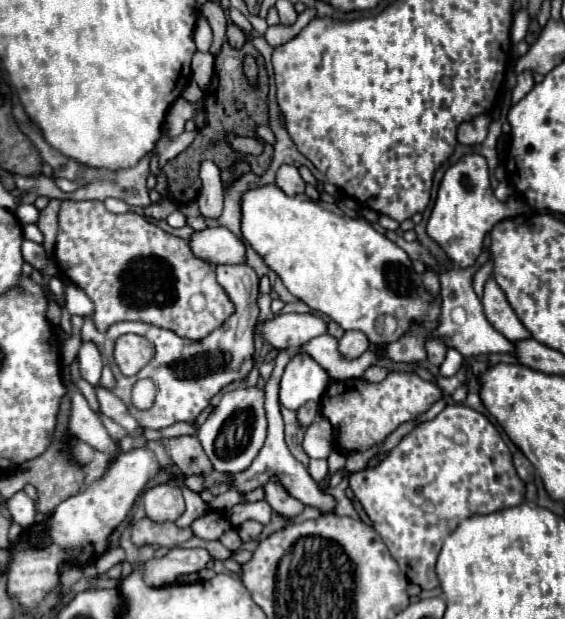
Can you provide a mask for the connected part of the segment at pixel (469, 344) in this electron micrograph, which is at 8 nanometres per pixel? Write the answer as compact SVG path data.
M490 233L484 239L484 252L479 256L477 264L471 268L455 268L451 272L441 272L439 274L439 282L441 282L441 318L439 318L439 328L435 330L437 336L441 336L445 340L445 344L449 348L457 348L465 358L469 356L477 356L477 354L515 354L515 344L509 342L501 332L497 332L485 318L483 314L483 306L479 302L479 298L473 292L471 286L471 276L475 274L477 266L481 266L483 262L489 259L489 247L491 243Z

